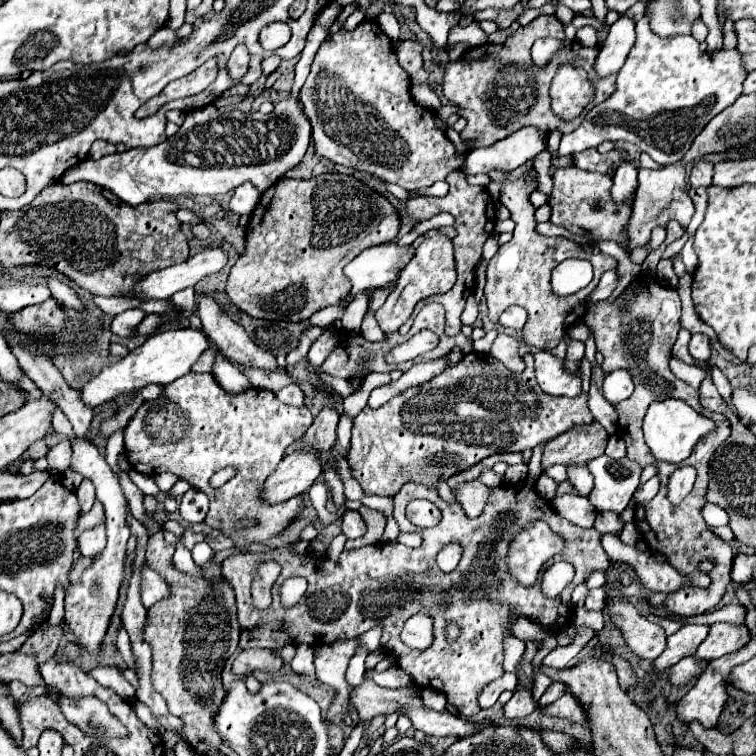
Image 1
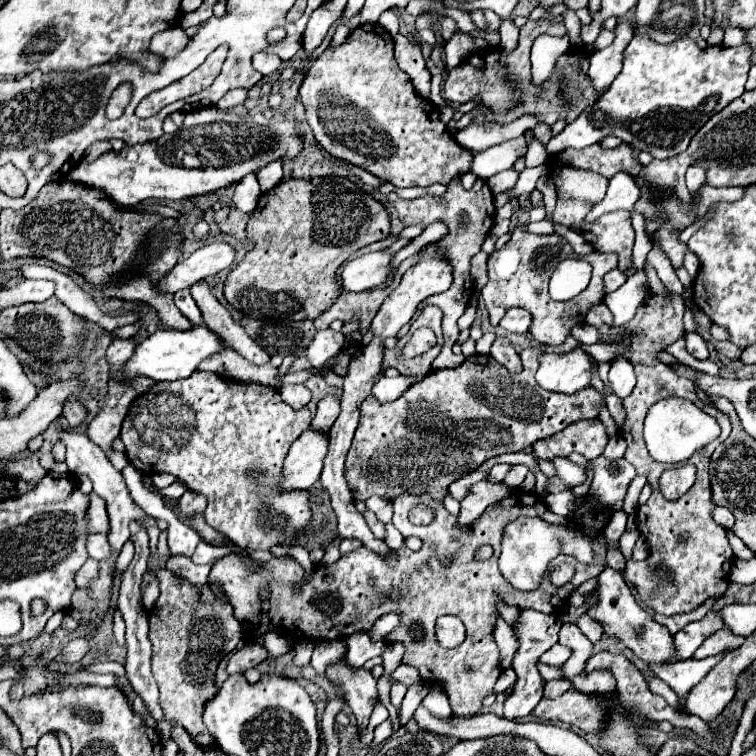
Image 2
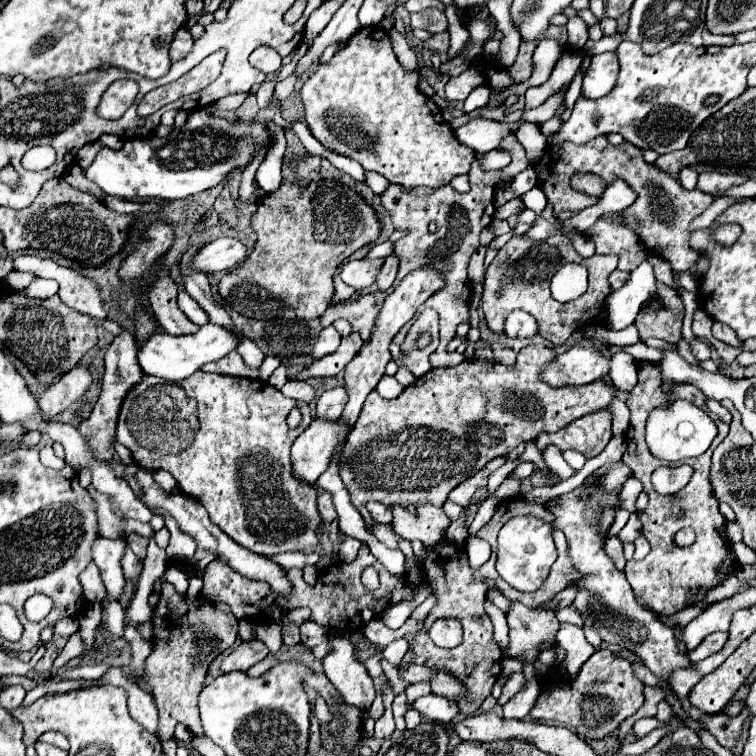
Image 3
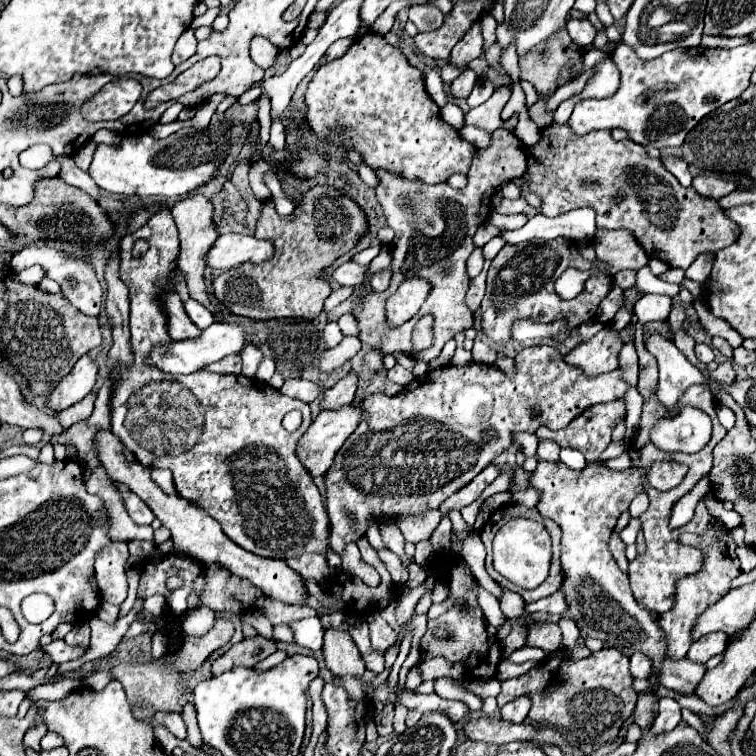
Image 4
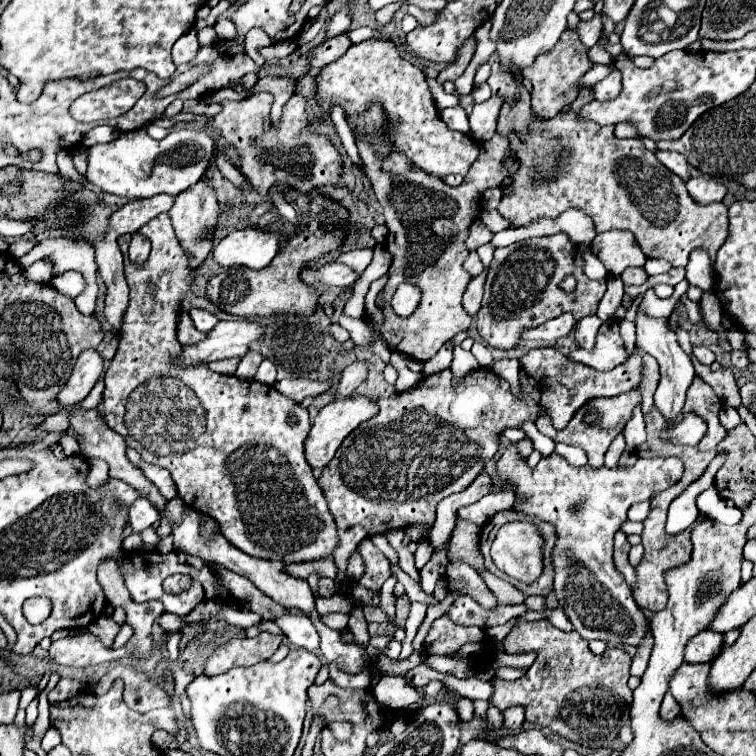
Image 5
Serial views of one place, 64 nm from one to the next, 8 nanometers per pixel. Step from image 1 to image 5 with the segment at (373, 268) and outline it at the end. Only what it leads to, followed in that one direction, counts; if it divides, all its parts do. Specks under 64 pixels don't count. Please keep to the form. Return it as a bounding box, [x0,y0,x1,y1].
[300,262,356,288]

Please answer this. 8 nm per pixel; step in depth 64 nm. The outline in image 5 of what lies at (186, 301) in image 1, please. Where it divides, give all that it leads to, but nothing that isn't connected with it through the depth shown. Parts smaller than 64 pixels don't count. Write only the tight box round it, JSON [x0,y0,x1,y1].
[190,308,218,334]

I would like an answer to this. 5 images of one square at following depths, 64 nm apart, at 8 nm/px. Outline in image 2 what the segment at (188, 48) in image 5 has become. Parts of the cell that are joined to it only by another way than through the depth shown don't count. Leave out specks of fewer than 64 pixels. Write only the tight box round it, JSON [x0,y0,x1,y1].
[152,26,190,56]

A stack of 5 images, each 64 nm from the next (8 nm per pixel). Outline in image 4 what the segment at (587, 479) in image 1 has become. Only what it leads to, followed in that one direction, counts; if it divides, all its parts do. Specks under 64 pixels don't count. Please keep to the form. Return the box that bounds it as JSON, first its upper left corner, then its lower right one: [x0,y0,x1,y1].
[538,440,560,462]

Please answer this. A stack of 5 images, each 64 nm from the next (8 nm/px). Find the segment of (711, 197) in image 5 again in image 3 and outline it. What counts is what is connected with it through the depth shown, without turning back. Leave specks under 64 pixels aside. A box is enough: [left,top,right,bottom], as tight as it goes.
[696,170,748,194]

